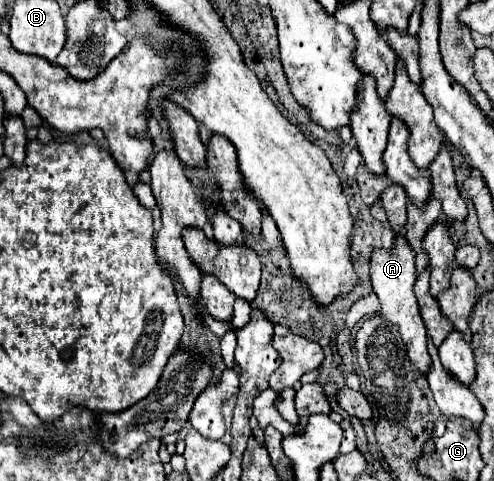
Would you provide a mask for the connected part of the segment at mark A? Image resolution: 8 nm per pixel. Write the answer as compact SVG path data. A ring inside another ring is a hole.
M398 235L392 249L374 251L370 277L372 277L372 289L382 303L382 317L388 319L388 323L392 323L394 327L398 327L400 337L406 345L410 363L418 369L418 373L428 375L430 355L426 351L426 331L424 331L424 323L420 319L420 311L418 311L418 303L416 303L416 295L414 295L414 283L416 283L414 255L416 253L412 251L412 247L408 247L408 243L404 243L404 237Z

